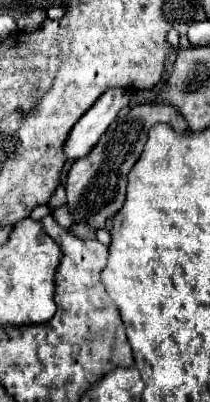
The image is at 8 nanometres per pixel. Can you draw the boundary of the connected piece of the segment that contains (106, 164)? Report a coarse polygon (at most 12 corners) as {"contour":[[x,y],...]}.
{"contour":[[136,105],[66,177],[66,207],[94,229],[122,207],[148,129],[180,111]]}

